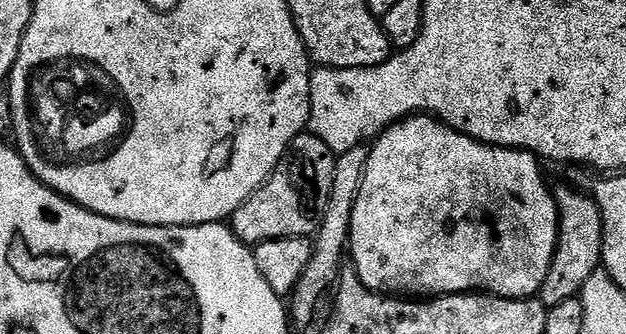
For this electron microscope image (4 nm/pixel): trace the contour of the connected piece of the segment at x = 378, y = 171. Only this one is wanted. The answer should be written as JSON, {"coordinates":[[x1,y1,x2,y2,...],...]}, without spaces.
{"coordinates":[[414,114,406,116,405,119,392,124,390,128,386,128,376,140,372,141,369,148,369,157,365,163,365,173,363,174,363,182,361,189,357,195,355,202,355,210,351,214,351,226,349,227,349,243,347,245,348,255,353,256,352,271,357,273,357,277,363,282,363,286,367,286,373,292,382,294,400,294,405,298,421,298,428,294,430,297,448,296,450,294,488,294,490,296,502,296,504,300,527,300,536,297,540,293,543,282,547,278,547,270,551,270,551,258,557,249,557,197,554,189,549,189,549,184,545,181,545,176,541,173,543,167,542,161,534,156,532,152,522,152,520,148,497,148,493,144,479,144,472,140,469,136,457,132,455,129,444,124,442,120,437,119,432,114]]}

